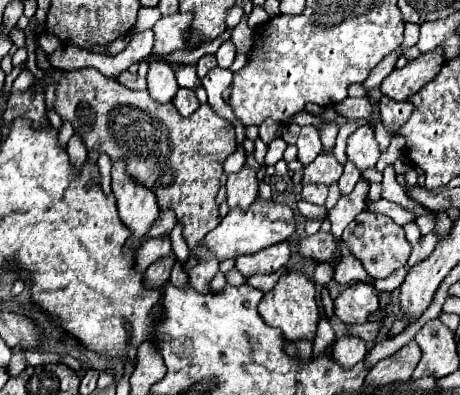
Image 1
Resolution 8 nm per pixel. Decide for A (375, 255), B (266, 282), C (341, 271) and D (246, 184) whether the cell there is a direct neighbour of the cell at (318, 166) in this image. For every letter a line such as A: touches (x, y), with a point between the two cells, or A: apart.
A: apart
B: apart
C: apart
D: apart

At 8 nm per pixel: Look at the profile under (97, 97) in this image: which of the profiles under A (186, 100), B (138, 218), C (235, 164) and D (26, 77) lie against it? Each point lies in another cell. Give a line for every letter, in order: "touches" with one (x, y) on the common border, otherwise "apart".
A: touches (180, 113)
B: touches (138, 181)
C: touches (226, 157)
D: apart

